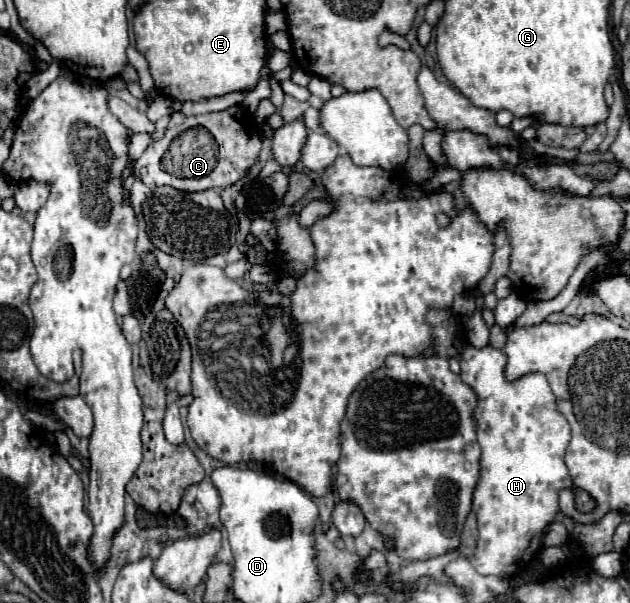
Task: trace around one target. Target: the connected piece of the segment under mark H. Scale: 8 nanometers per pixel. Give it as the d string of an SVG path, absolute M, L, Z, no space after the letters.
M430 310L428 322L434 326L436 354L452 358L462 354L462 380L478 394L478 444L482 448L480 480L474 490L472 510L478 518L478 546L470 560L484 576L512 576L528 564L550 522L558 512L558 492L572 484L564 464L570 442L570 426L556 410L554 394L544 374L528 374L516 382L504 380L506 354L486 346L476 350L458 338L460 326L450 310Z

